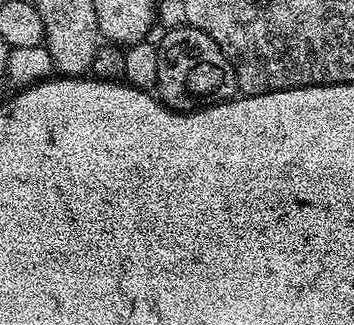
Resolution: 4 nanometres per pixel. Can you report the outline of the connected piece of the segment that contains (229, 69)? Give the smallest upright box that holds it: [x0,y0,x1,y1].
[154,25,236,113]

